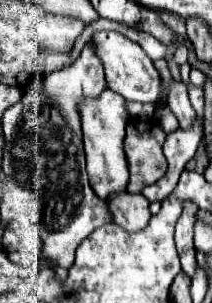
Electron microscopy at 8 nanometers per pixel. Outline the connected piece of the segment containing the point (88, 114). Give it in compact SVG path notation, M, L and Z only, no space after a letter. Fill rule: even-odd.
M105 90L95 100L89 100L89 98L81 100L79 112L81 112L81 122L83 122L83 142L85 142L89 184L101 200L109 200L111 194L125 192L127 184L129 184L127 158L123 152L125 126L129 120L129 112L125 108L125 98L121 98L119 94L113 94L111 90Z

